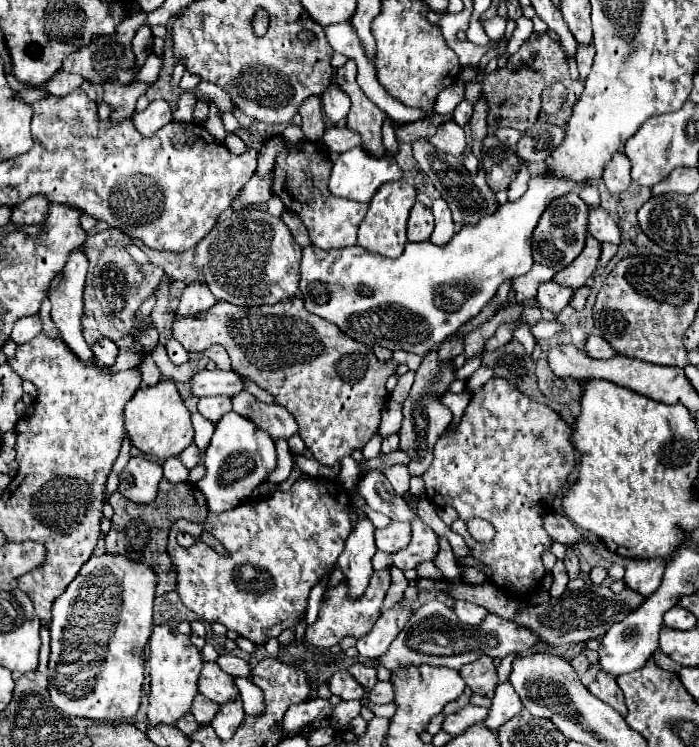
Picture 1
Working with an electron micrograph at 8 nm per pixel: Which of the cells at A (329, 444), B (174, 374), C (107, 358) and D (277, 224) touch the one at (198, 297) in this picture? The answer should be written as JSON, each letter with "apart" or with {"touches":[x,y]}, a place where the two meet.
{"A":{"touches":[198,312]},"B":"apart","C":"apart","D":{"touches":[210,290]}}

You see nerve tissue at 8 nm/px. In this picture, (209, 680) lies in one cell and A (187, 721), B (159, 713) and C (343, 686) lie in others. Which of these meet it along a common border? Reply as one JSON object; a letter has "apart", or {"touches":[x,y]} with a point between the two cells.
{"A":"apart","B":{"touches":[198,678]},"C":"apart"}

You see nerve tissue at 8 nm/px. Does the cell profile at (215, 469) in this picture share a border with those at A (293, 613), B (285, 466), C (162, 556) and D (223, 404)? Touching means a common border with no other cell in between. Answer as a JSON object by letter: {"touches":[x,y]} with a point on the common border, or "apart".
{"A":{"touches":[231,508]},"B":{"touches":[275,463]},"C":{"touches":[203,496]},"D":{"touches":[223,414]}}

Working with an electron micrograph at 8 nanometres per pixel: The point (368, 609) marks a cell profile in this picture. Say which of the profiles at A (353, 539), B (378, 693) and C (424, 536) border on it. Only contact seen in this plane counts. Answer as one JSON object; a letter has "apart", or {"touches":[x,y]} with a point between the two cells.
{"A":{"touches":[362,592]},"B":"apart","C":{"touches":[380,569]}}

